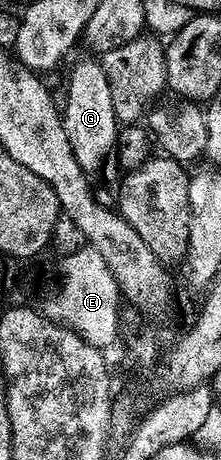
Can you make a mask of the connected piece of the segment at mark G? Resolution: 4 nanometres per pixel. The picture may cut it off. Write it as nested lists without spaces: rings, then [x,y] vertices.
[[[85,61],[74,67],[69,77],[67,101],[63,103],[63,118],[74,157],[82,164],[84,172],[93,177],[104,167],[109,155],[114,154],[119,132],[112,91],[100,62]]]

